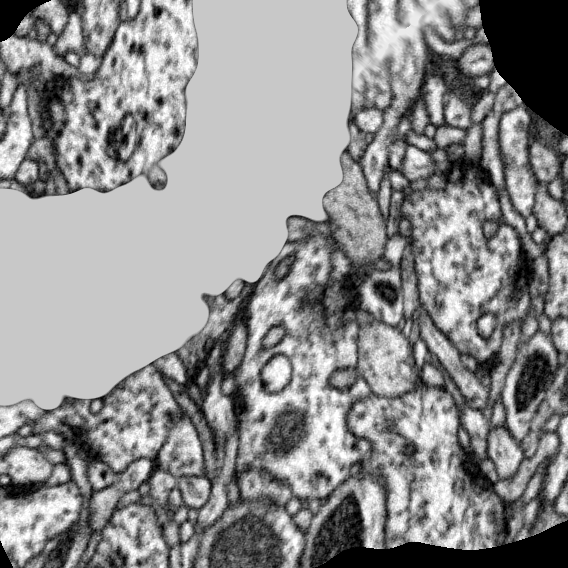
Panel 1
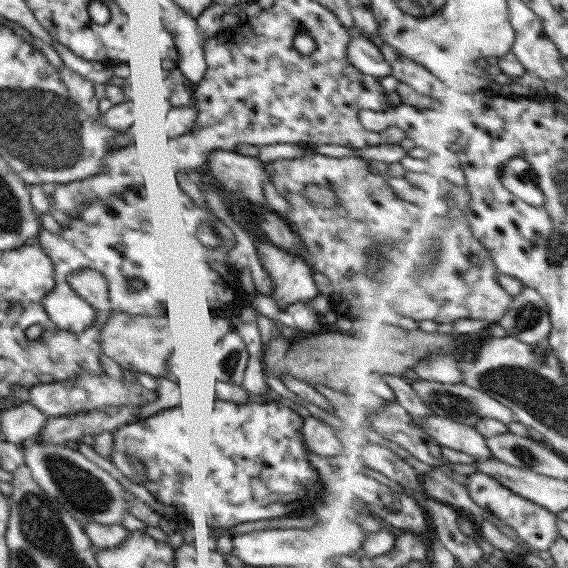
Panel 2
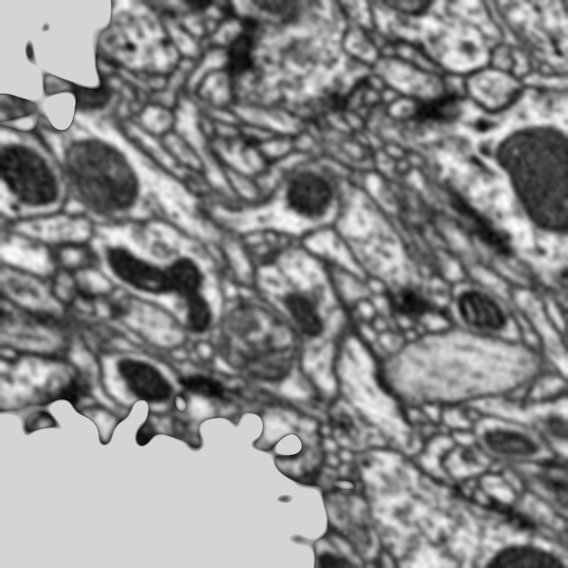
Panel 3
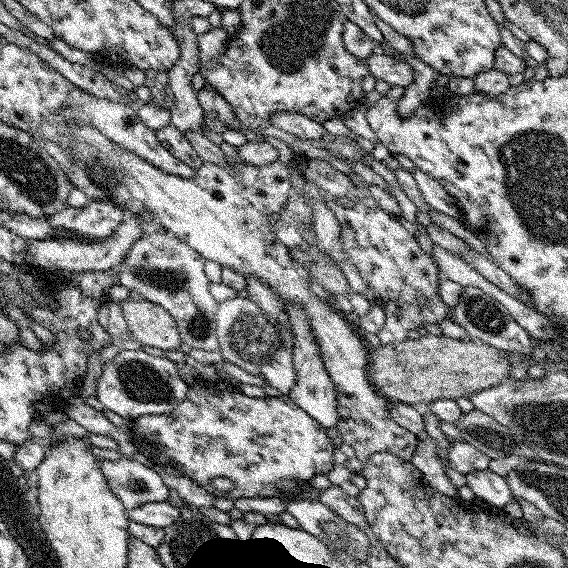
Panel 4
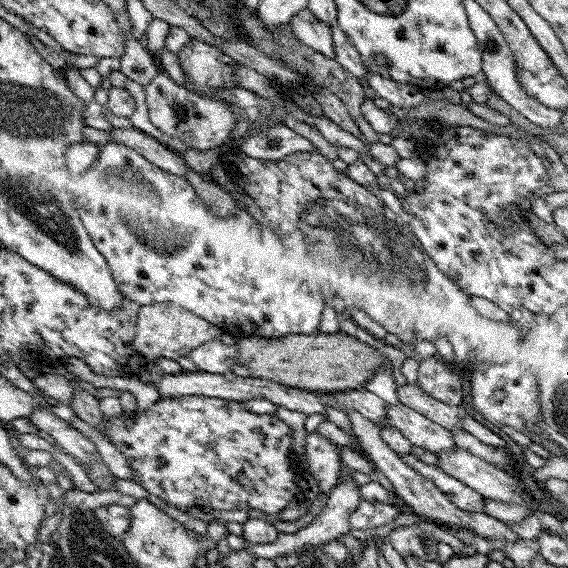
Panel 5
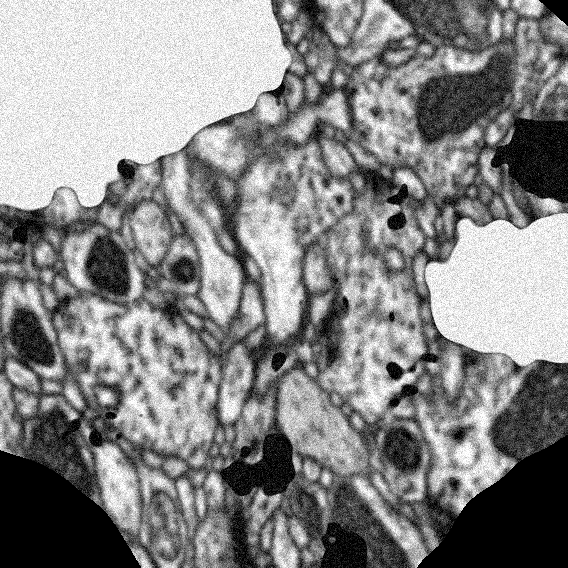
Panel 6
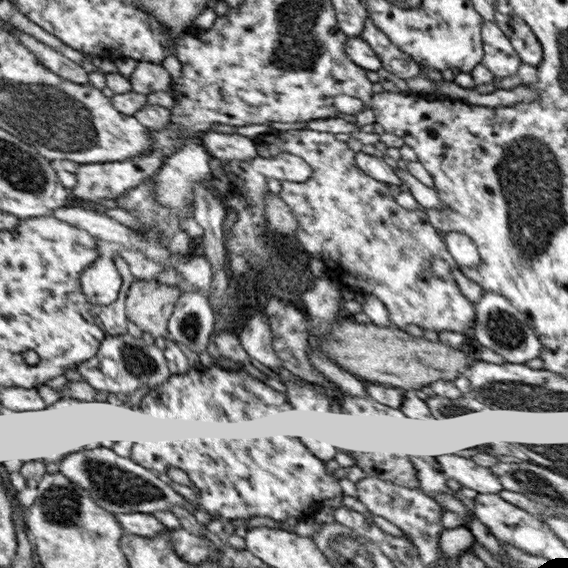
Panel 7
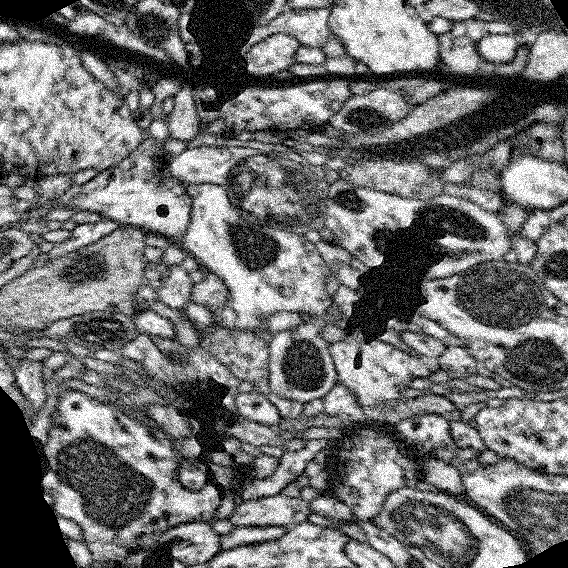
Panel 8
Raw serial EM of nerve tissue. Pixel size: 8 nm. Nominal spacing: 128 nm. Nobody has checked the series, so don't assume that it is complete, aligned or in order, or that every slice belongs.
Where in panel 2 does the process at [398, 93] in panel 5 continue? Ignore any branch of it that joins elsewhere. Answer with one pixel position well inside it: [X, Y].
[419, 77]

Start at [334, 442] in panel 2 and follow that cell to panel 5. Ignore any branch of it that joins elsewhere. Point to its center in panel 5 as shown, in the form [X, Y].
[324, 459]

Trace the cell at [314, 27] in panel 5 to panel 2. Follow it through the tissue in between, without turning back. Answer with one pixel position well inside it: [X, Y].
[367, 57]

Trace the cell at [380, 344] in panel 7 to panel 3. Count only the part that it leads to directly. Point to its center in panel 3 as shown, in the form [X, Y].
[441, 368]

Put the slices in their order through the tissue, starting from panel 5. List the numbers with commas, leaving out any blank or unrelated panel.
5, 1, 2, 7, 6, 4, 3, 8

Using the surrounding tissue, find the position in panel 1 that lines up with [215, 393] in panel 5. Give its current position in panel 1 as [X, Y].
[420, 288]

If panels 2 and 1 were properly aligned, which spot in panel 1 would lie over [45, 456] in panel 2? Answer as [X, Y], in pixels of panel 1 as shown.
[520, 405]

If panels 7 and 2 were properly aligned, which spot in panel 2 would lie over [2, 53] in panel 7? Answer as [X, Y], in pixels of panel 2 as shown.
[14, 62]

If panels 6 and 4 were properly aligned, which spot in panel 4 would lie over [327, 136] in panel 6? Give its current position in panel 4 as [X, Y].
[219, 146]

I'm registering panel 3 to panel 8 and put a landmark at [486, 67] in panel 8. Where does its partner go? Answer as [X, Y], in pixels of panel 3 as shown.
[5, 402]

